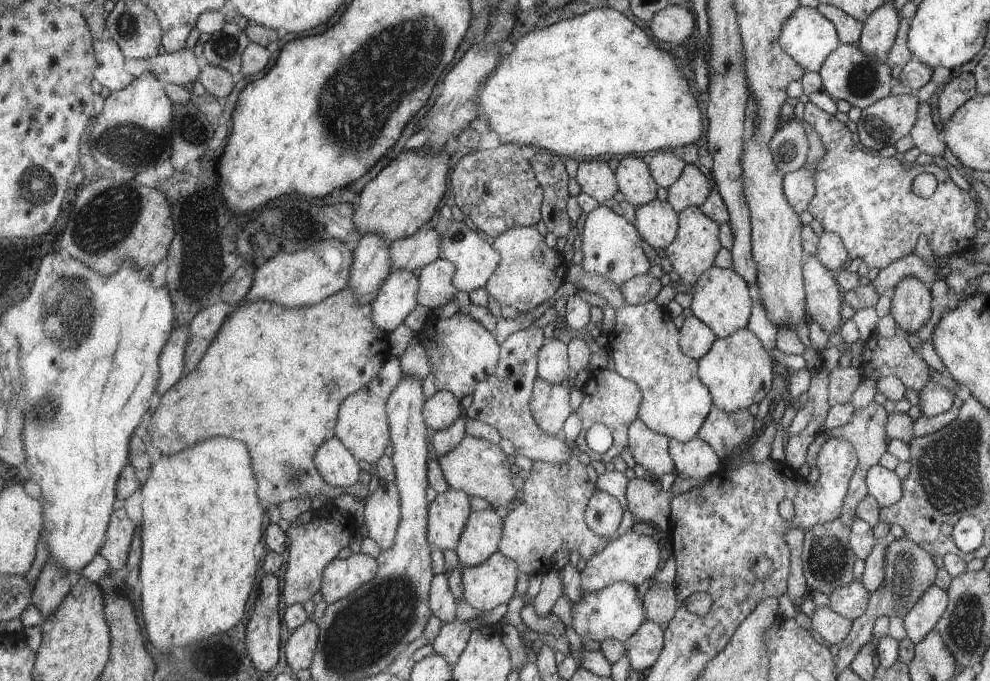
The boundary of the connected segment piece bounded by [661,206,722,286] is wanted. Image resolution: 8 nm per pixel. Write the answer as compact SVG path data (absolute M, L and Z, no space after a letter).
M691 206L678 213L679 234L676 235L675 242L666 247L661 254L668 257L673 270L680 276L679 284L694 286L700 276L713 266L714 258L716 258L716 254L722 248L720 240L718 240L719 224L702 214L699 207Z

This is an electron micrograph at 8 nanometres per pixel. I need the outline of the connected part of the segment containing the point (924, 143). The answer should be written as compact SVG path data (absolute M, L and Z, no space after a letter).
M920 102L919 120L911 131L911 137L920 152L929 154L930 156L944 156L945 142L942 138L938 138L938 128L934 126L934 118L932 118L932 110L927 102Z

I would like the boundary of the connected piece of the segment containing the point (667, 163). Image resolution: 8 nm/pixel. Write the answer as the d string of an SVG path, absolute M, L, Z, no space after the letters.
M670 150L648 153L646 161L659 187L666 189L674 186L687 166L682 158L674 155Z

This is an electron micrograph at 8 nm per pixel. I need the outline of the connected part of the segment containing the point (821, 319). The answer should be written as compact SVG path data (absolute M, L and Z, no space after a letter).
M808 256L804 280L810 321L818 323L830 338L840 338L836 330L840 328L840 304L843 302L832 270L816 256Z

